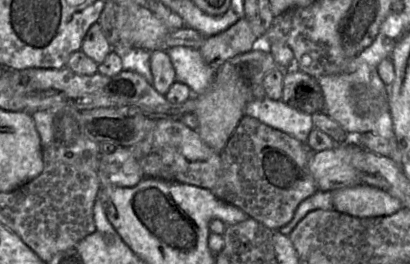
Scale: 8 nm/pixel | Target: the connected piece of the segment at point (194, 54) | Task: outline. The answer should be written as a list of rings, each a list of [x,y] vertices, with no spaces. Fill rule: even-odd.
[[[173,46],[165,50],[175,71],[175,79],[190,87],[192,94],[205,93],[211,86],[215,69],[203,60],[198,49]]]

